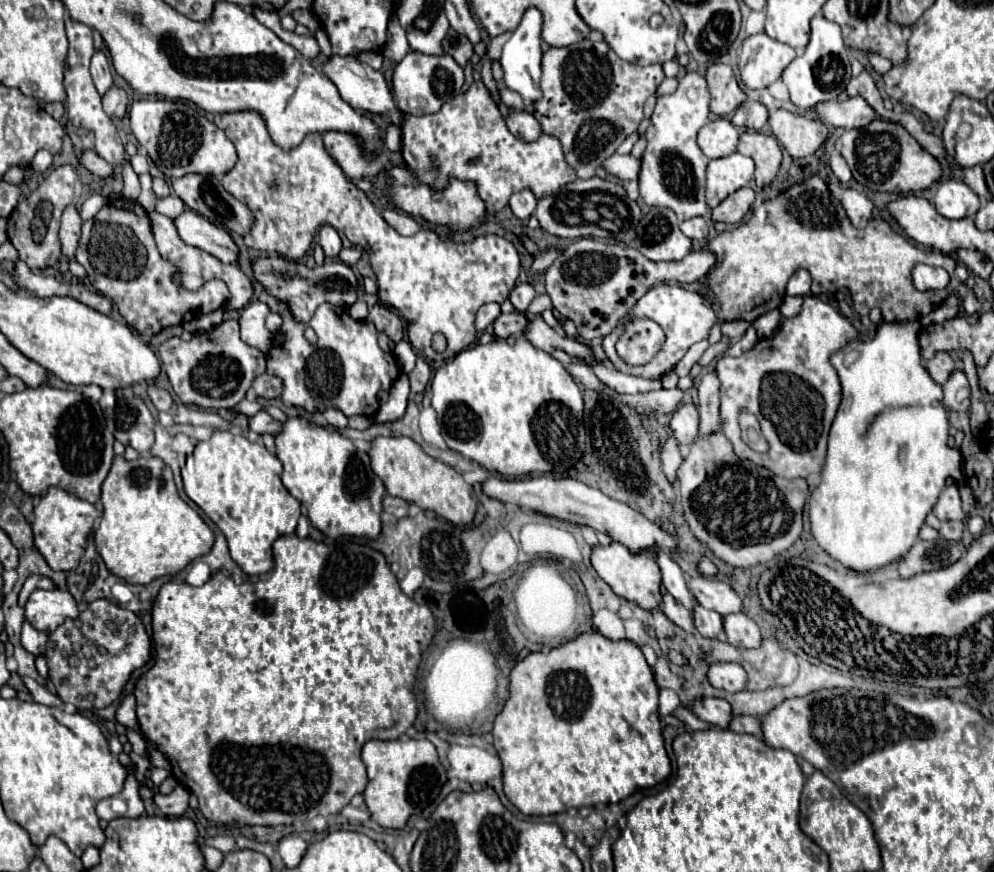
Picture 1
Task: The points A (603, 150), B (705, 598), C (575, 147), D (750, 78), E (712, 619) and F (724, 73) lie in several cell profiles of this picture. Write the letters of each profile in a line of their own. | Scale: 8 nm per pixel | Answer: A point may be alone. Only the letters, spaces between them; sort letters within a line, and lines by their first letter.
A C
B
D
E
F

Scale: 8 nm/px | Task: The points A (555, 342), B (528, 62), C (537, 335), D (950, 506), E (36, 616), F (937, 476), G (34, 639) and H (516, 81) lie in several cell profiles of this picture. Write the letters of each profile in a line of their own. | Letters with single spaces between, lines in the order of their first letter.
A C
B H
D
E
F
G

